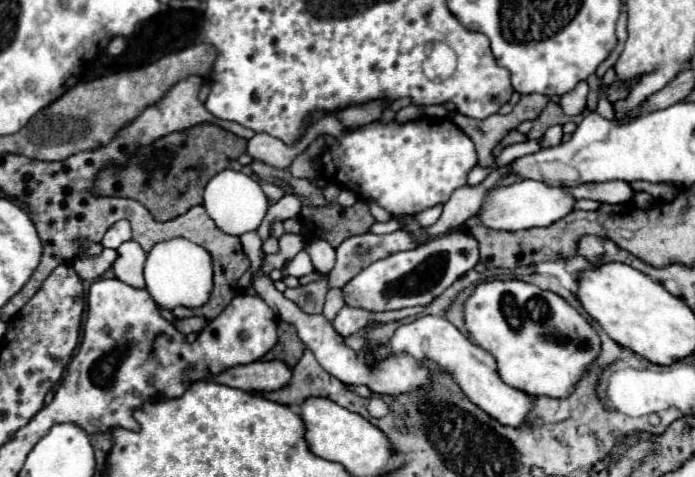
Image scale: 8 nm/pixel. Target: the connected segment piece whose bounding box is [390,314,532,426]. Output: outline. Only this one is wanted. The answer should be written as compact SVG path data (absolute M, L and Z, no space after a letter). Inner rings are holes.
M420 316L408 324L398 326L394 336L390 338L390 352L392 354L410 354L416 360L432 360L438 364L444 372L448 372L454 382L460 386L460 390L480 406L486 414L496 418L500 424L506 426L520 426L526 420L526 414L530 412L532 396L510 388L508 384L502 382L502 378L496 372L494 358L472 344L452 322L448 322L444 316Z

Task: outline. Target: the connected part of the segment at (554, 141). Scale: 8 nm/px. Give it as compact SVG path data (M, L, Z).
M552 126L546 130L544 134L544 142L542 148L550 148L550 146L558 146L562 140L562 126Z

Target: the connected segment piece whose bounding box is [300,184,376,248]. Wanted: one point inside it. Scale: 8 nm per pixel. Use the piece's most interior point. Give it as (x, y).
(336, 224)

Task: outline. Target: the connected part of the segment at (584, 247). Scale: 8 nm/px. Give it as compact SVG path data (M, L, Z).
M582 236L578 240L578 254L582 254L584 258L588 258L592 264L598 264L598 260L604 254L604 246L602 240L598 236Z

